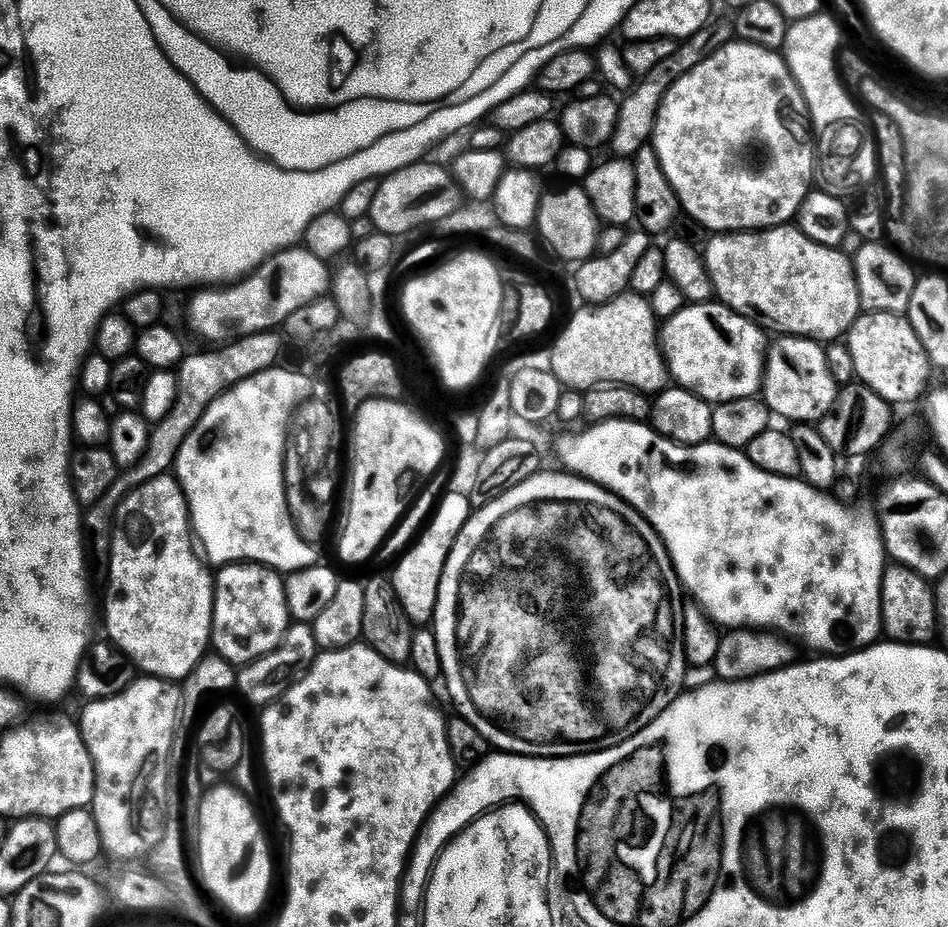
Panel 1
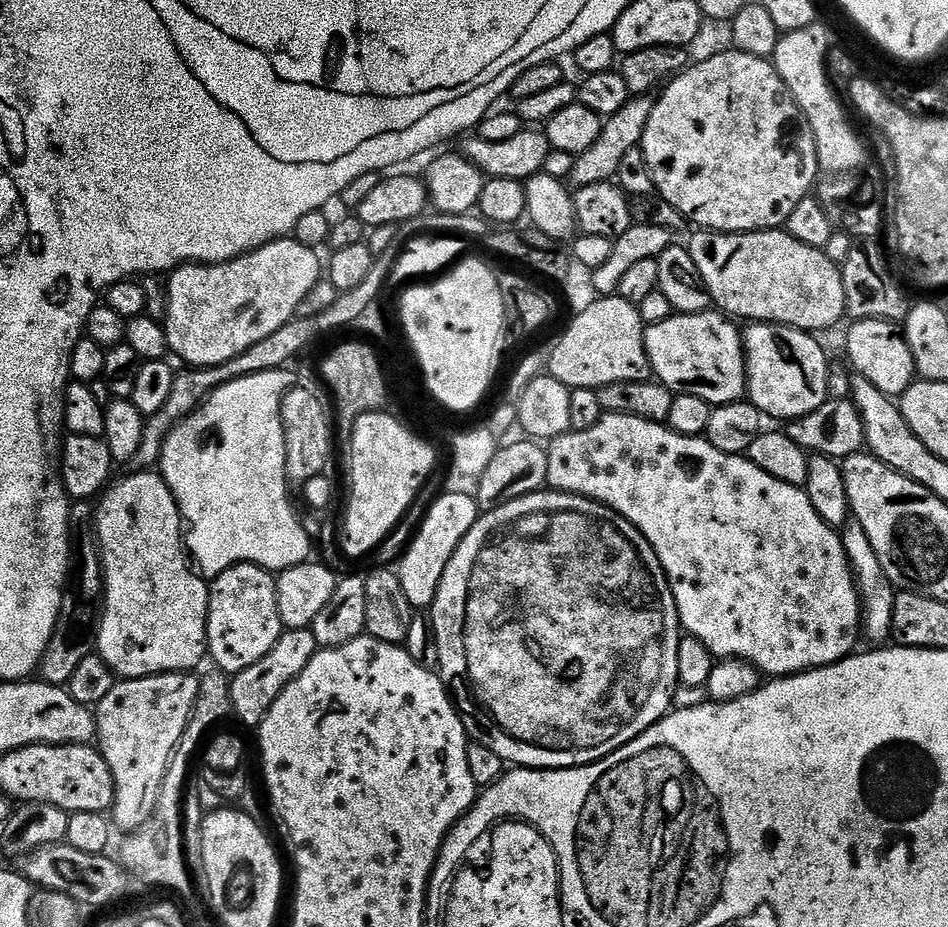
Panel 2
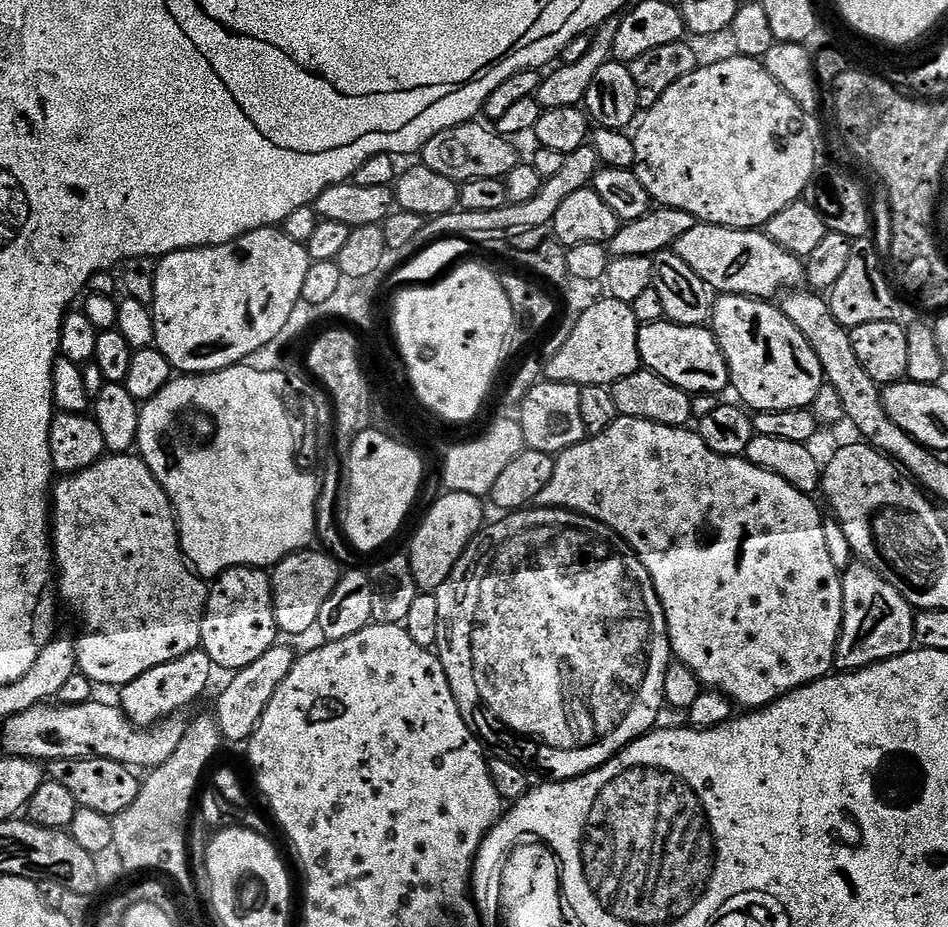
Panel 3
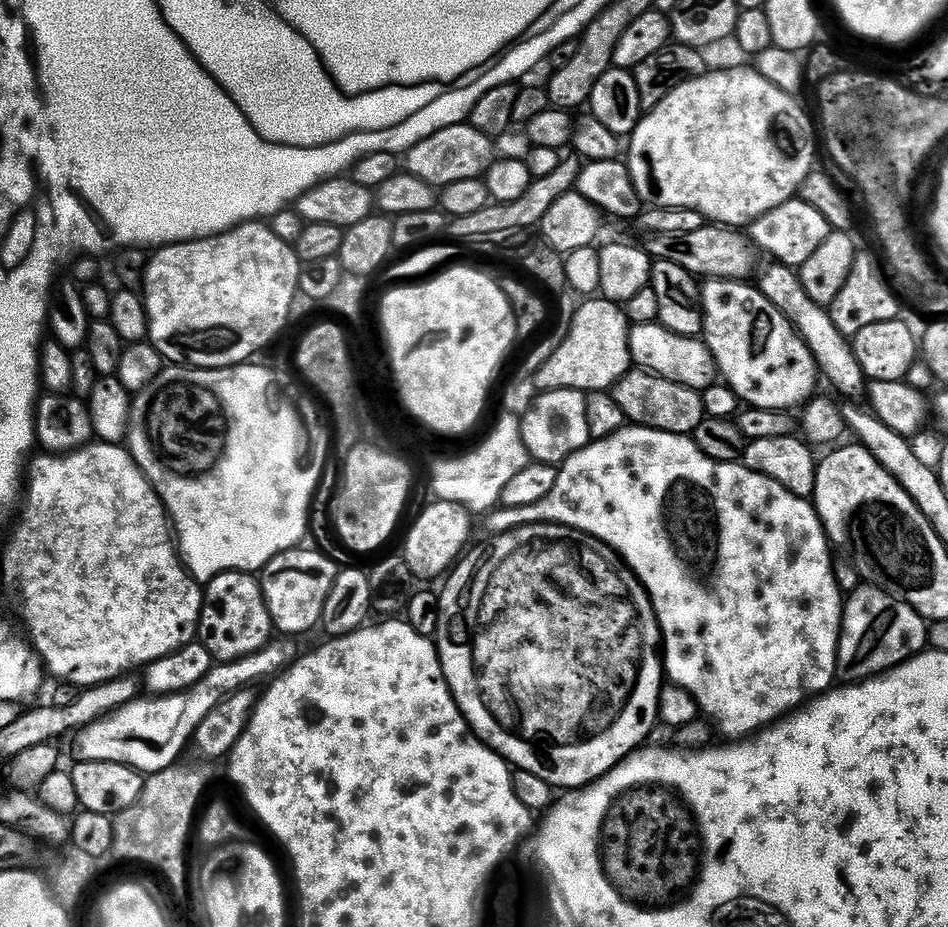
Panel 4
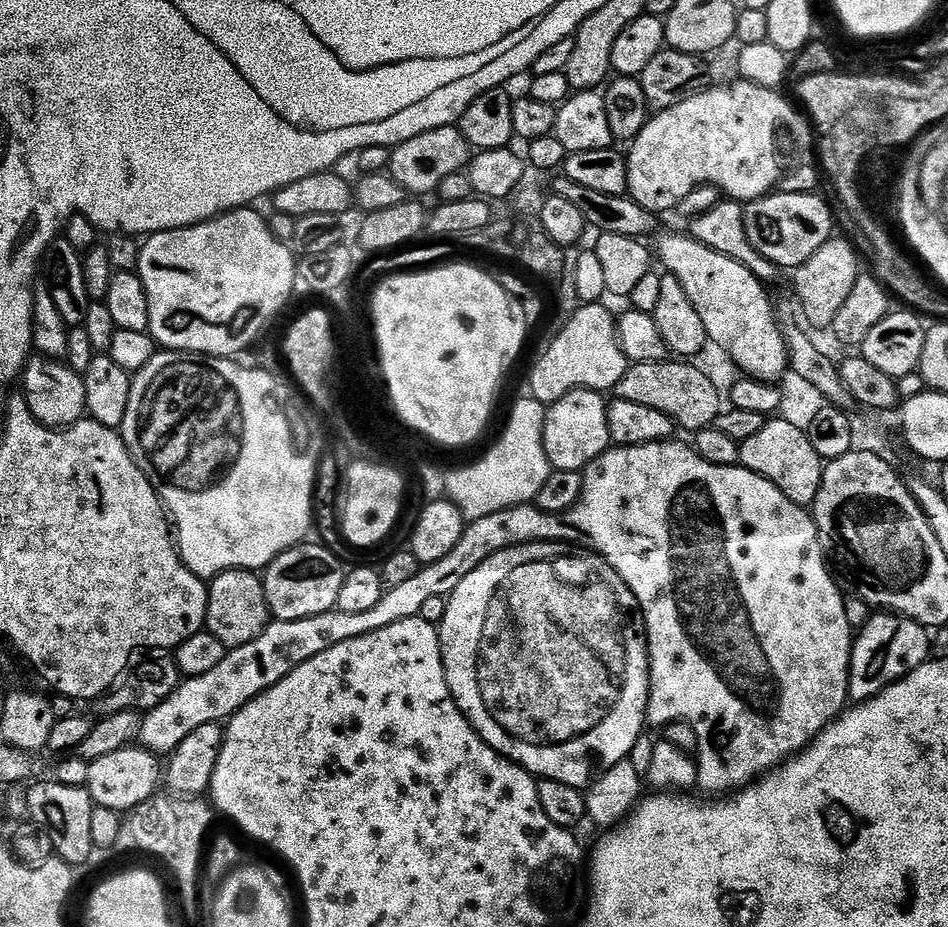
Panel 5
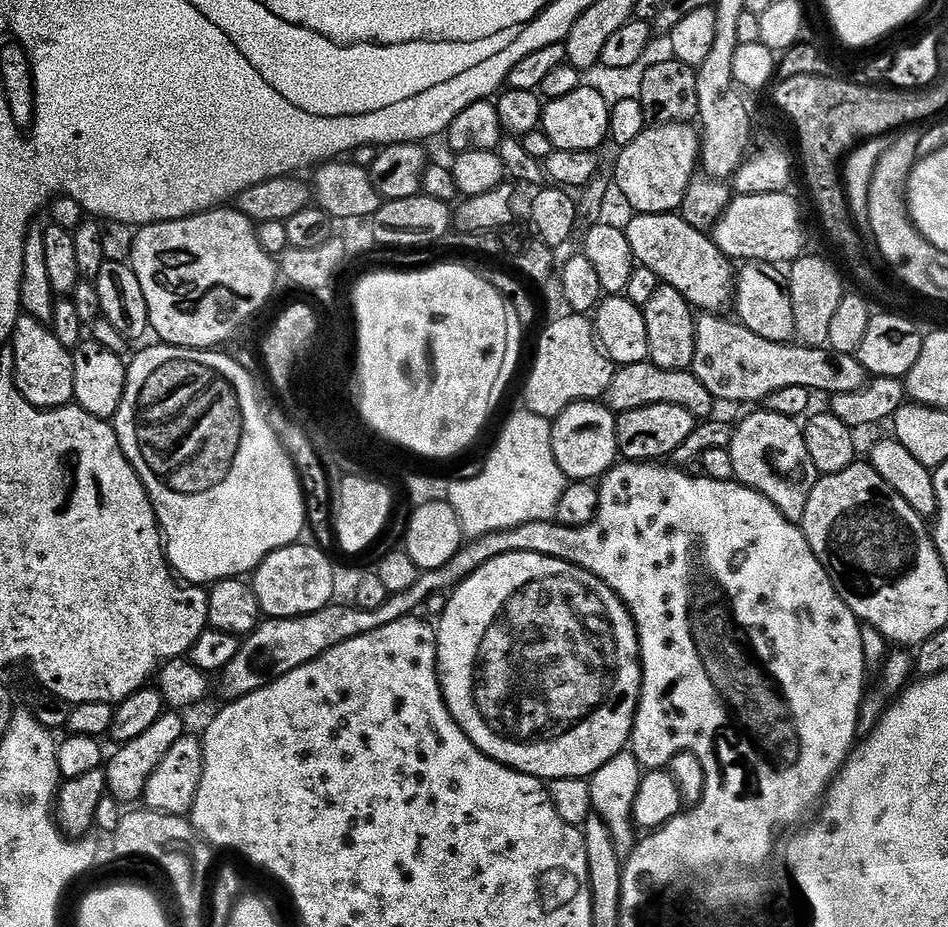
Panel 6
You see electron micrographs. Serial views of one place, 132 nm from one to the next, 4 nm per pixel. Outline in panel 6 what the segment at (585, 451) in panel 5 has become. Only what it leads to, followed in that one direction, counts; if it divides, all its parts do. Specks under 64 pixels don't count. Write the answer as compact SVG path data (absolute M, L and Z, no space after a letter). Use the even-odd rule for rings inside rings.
M579 400L552 420L554 458L569 481L596 482L618 462L617 413L595 400Z

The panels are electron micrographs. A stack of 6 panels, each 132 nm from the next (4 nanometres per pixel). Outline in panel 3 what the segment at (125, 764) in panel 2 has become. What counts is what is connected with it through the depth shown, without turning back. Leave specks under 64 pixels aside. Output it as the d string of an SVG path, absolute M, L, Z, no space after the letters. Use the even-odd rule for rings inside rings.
M202 650L191 652L182 658L174 658L174 662L166 662L162 666L154 666L154 670L146 670L146 674L134 678L134 682L123 685L119 689L119 707L124 715L138 728L151 728L159 725L161 722L180 714L183 708L190 707L207 690L208 683L212 680L212 672L214 673L212 659Z

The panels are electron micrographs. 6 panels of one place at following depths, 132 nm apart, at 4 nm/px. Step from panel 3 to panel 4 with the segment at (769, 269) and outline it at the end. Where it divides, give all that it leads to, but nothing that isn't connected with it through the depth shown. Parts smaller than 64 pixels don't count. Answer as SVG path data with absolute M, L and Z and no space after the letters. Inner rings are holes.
M705 226L698 230L677 232L652 232L642 240L642 247L653 261L678 262L697 278L747 281L748 275L752 272L753 249L749 241L745 237L744 241L740 235L737 229L727 226Z

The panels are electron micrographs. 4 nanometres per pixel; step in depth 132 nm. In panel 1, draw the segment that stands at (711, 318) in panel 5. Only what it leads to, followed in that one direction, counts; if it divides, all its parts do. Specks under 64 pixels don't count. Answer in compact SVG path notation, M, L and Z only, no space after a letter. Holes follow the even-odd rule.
M781 335L780 340L771 345L764 370L764 383L762 385L762 399L768 409L777 417L801 424L812 424L821 420L834 406L838 386L834 382L834 374L830 374L830 366L826 366L824 348L815 340L805 340L803 336Z

